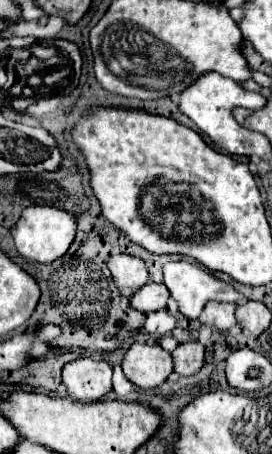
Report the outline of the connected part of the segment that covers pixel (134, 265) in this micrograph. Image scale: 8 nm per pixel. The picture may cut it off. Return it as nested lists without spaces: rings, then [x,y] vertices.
[[[112,255],[108,261],[108,269],[120,295],[128,299],[150,281],[144,261],[132,255]]]

